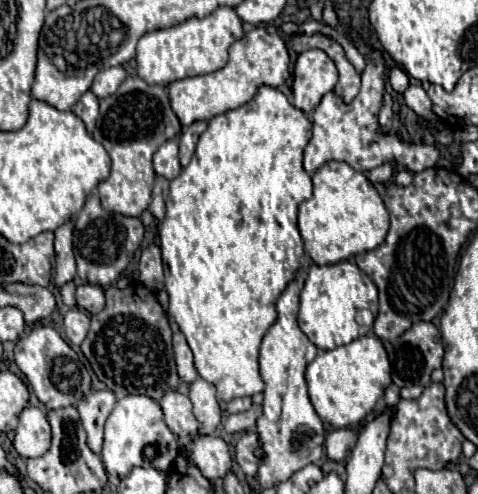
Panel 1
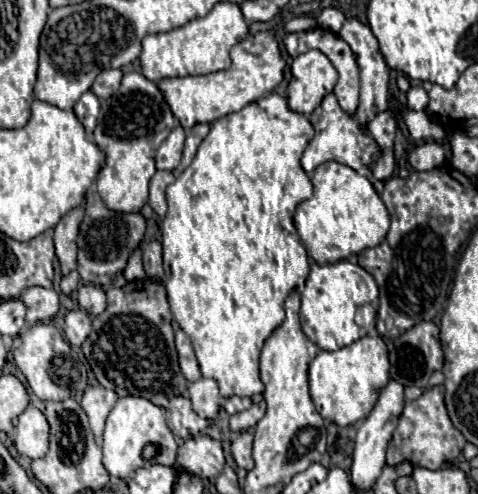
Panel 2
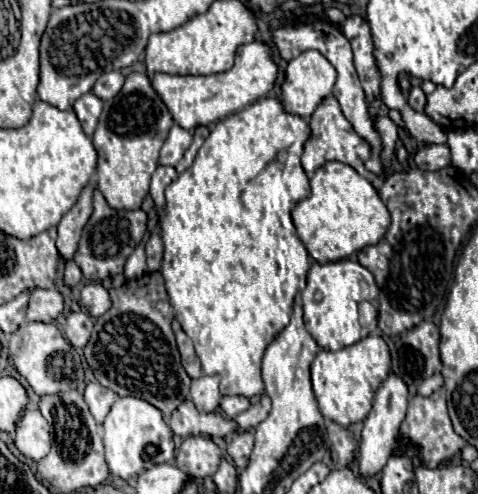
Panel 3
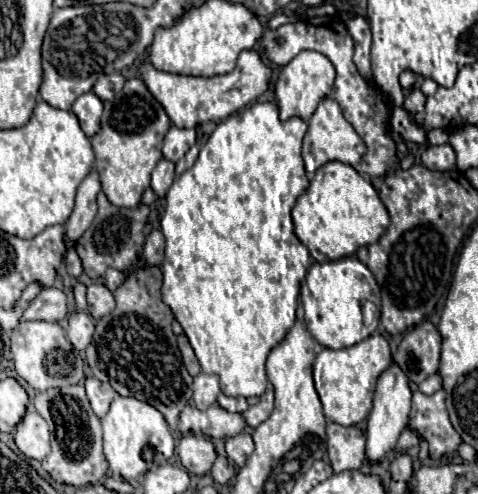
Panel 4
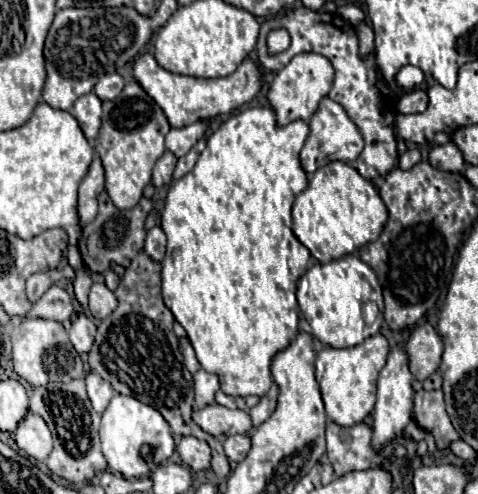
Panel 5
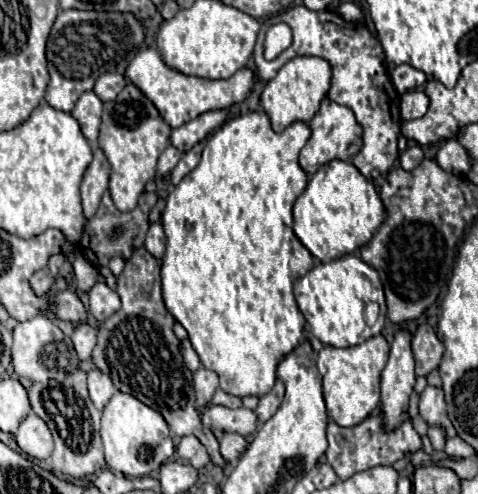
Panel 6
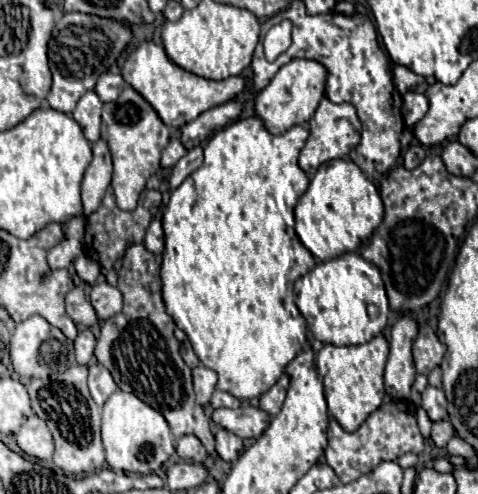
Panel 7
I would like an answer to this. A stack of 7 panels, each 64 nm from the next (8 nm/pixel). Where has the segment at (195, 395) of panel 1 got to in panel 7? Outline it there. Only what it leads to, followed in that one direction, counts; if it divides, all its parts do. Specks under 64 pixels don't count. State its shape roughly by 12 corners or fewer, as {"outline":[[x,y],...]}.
{"outline":[[198,366],[192,370],[196,402],[206,406],[216,388],[216,372]]}

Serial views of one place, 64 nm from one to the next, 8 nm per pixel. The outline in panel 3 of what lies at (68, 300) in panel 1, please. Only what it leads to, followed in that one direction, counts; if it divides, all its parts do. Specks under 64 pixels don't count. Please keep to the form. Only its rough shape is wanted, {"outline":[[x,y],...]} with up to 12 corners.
{"outline":[[74,260],[66,262],[64,282],[68,287],[80,282],[82,271]]}

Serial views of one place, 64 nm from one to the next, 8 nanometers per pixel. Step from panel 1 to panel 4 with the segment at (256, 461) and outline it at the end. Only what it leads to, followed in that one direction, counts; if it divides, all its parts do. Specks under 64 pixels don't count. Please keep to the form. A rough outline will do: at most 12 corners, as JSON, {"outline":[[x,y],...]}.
{"outline":[[248,432],[226,440],[226,454],[236,466],[244,466],[252,454]]}

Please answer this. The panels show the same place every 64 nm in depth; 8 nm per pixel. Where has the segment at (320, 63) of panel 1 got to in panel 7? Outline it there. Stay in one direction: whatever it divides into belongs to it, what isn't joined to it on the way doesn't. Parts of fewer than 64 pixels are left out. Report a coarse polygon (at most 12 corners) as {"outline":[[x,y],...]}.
{"outline":[[316,60],[284,64],[256,98],[272,134],[306,124],[326,88]]}

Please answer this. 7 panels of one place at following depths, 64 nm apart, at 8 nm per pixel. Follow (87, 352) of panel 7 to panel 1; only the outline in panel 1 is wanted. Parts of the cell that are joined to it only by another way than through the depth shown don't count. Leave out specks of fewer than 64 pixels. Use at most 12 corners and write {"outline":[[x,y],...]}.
{"outline":[[72,308],[64,316],[64,334],[82,344],[90,328],[86,312]]}

